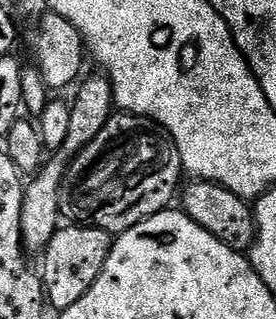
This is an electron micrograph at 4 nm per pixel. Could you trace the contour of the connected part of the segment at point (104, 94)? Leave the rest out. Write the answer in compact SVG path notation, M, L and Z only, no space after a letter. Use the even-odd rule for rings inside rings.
M96 74L78 85L78 92L70 103L70 116L68 133L65 136L61 148L54 151L48 160L40 166L37 173L26 183L23 191L23 207L21 208L20 232L23 237L24 251L42 252L53 240L55 231L61 226L61 211L59 208L59 192L63 178L67 174L67 168L71 165L72 160L80 151L96 138L98 132L108 122L113 113L114 94L112 92L111 82L106 75Z

